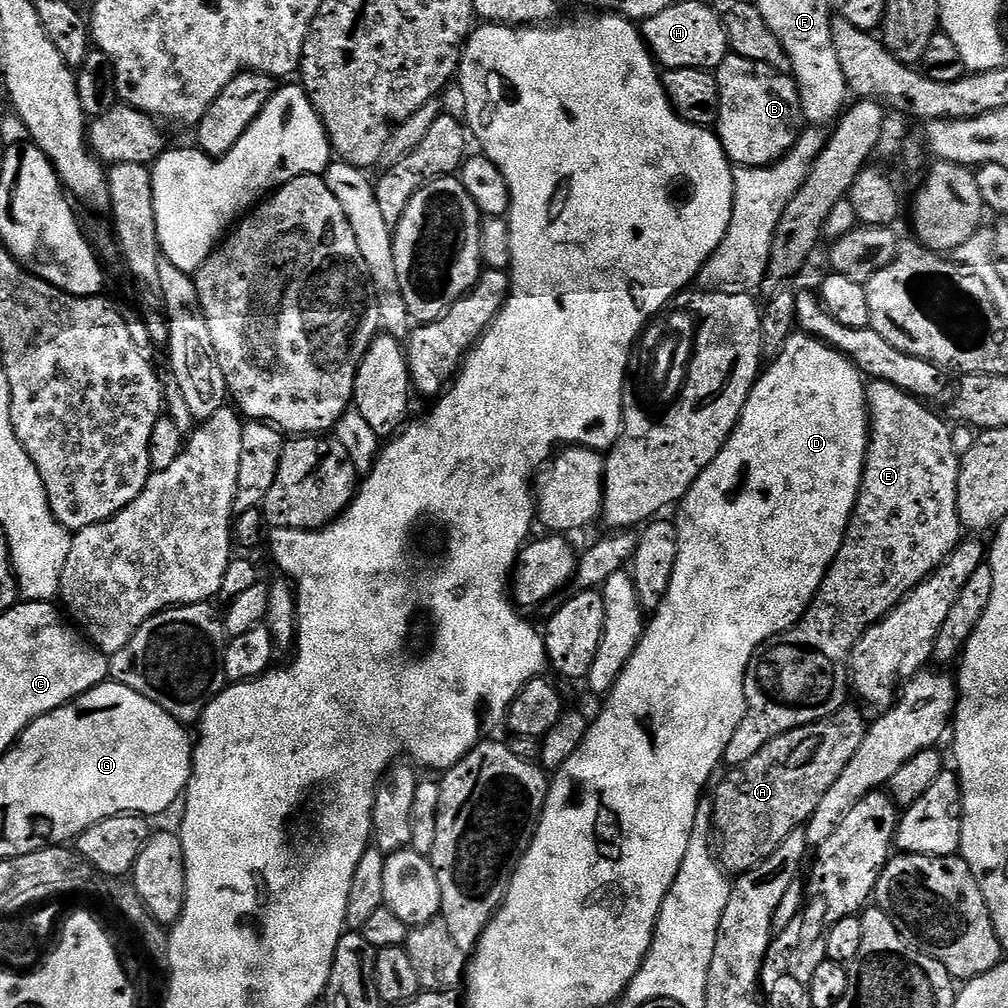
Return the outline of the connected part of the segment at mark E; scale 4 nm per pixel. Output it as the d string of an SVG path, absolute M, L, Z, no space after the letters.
M869 379L866 384L866 391L870 409L868 456L864 460L864 477L860 483L860 493L856 499L848 529L844 531L844 541L834 558L834 562L828 567L828 574L820 584L820 589L816 592L816 597L812 599L812 605L808 607L803 618L793 628L785 628L778 635L767 640L757 650L755 656L752 657L752 661L748 663L748 672L744 675L744 717L738 726L738 730L734 730L734 738L730 738L730 746L726 746L724 751L723 763L725 765L728 764L727 767L729 769L737 768L746 762L750 762L750 758L754 758L754 754L758 754L758 750L762 750L762 746L766 746L774 738L778 738L795 728L825 720L826 717L833 716L839 708L845 707L847 700L844 699L847 698L848 692L850 696L852 651L862 638L862 634L866 634L866 630L873 628L883 616L888 615L888 613L898 607L911 594L913 588L917 588L927 576L932 575L944 563L948 555L955 550L957 544L961 543L962 529L958 518L958 470L960 469L961 455L954 450L954 442L952 441L953 429L950 427L949 421L947 419L944 421L942 417L935 416L928 409L931 407L925 401L916 399L909 392L903 392L901 388L894 386L890 382Z

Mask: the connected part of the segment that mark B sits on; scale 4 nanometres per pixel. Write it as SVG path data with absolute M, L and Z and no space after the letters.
M735 54L729 55L728 59L715 69L715 73L720 91L720 109L714 131L729 160L741 168L764 168L781 160L795 146L802 131L800 91L796 89L795 79L791 75L775 72L762 62L743 60Z

